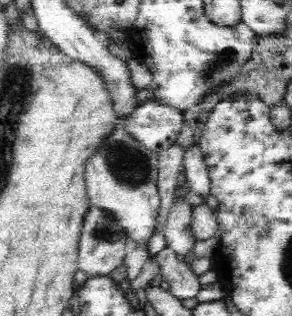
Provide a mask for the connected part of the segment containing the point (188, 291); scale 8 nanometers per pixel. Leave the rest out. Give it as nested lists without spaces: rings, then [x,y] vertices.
[[[167,246],[154,255],[163,281],[169,285],[169,291],[178,299],[194,297],[202,286],[200,276],[194,273],[188,262],[180,260]]]

